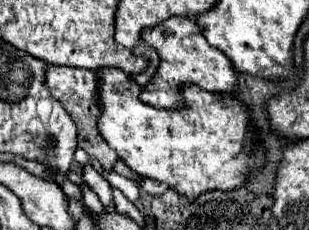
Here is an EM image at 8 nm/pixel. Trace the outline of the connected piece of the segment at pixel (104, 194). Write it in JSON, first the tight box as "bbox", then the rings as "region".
{"bbox":[83,166,113,204],"region":[[[85,166],[85,168],[83,168],[83,178],[85,178],[85,182],[97,192],[97,196],[99,196],[99,200],[101,200],[103,204],[111,204],[111,202],[113,202],[109,182],[107,182],[93,166]]]}

